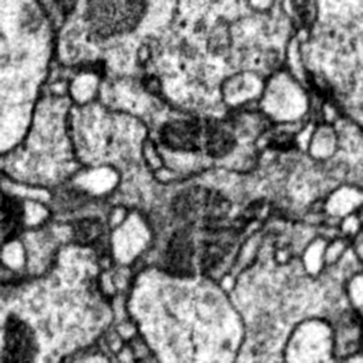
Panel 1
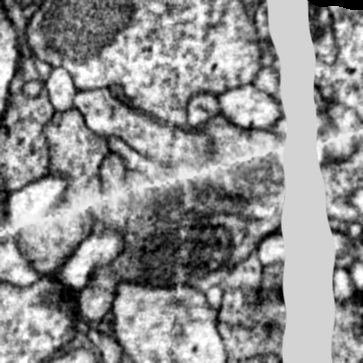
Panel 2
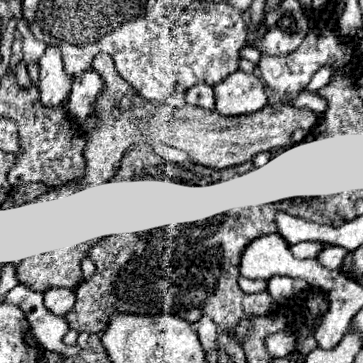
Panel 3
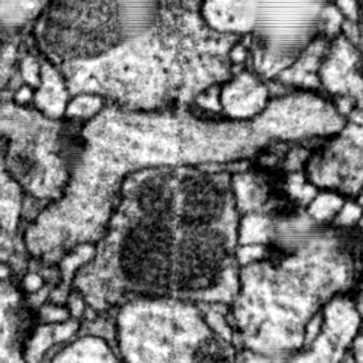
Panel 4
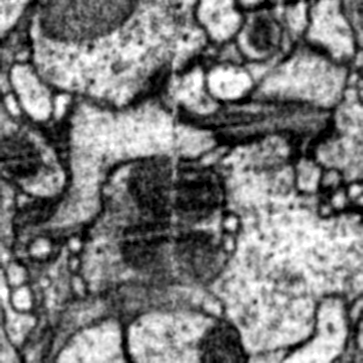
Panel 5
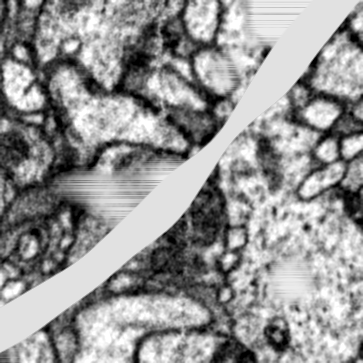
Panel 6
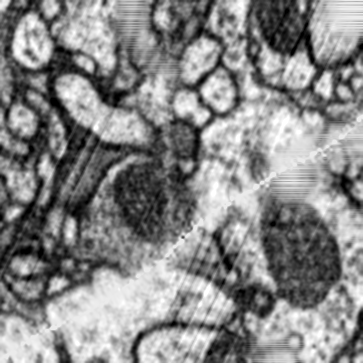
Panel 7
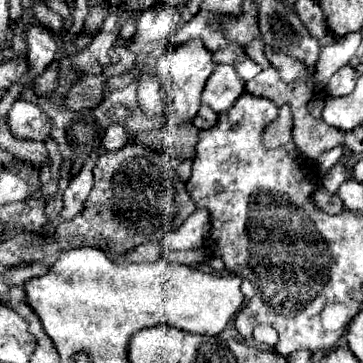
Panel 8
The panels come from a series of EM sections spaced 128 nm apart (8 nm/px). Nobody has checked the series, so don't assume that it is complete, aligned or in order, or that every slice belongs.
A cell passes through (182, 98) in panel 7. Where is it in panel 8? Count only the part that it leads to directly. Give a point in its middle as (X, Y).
(206, 119)

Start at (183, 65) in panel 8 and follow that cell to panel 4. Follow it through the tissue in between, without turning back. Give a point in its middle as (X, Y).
(235, 8)

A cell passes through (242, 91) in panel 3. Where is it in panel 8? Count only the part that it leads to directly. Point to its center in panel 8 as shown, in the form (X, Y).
(222, 88)

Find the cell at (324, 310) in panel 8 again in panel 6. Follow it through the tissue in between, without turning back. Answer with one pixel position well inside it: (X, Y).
(310, 263)

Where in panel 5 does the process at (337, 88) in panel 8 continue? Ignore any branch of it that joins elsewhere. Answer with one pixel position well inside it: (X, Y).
(354, 146)

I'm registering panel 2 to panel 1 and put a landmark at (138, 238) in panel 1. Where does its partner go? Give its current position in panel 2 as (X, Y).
(123, 235)

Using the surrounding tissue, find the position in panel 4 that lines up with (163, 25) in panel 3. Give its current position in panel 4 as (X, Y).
(170, 34)

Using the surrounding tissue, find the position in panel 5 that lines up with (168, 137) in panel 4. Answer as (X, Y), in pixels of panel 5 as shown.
(161, 126)

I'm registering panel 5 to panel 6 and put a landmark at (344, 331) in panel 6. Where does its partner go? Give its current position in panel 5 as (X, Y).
(332, 318)

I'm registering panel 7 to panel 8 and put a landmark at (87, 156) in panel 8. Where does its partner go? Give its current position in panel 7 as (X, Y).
(87, 166)

